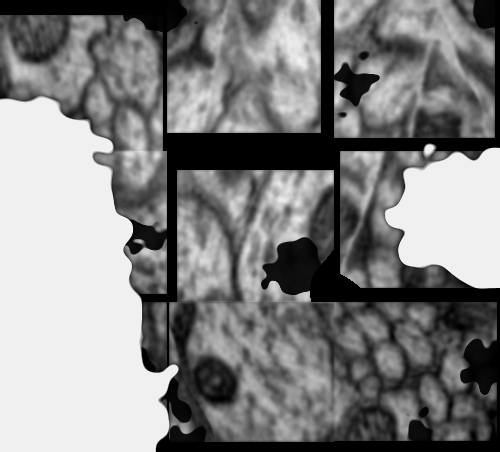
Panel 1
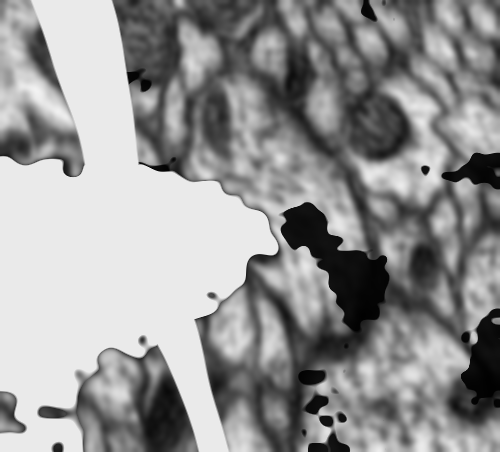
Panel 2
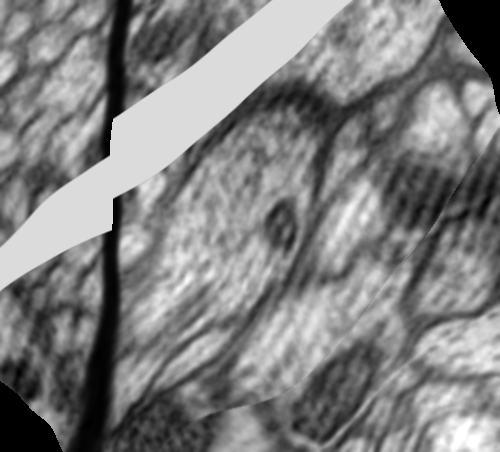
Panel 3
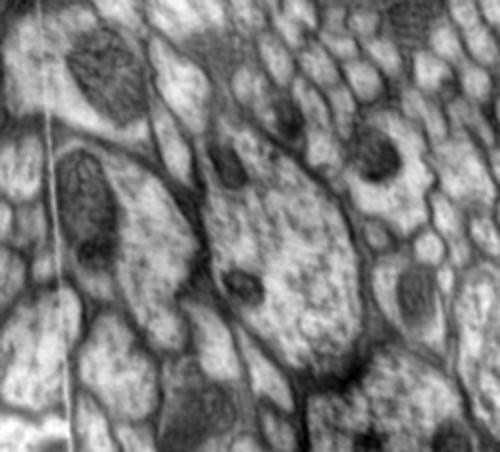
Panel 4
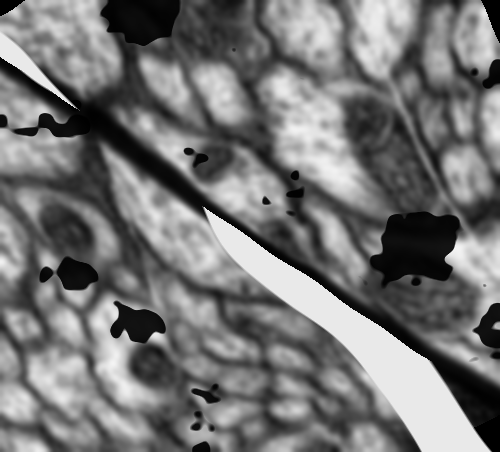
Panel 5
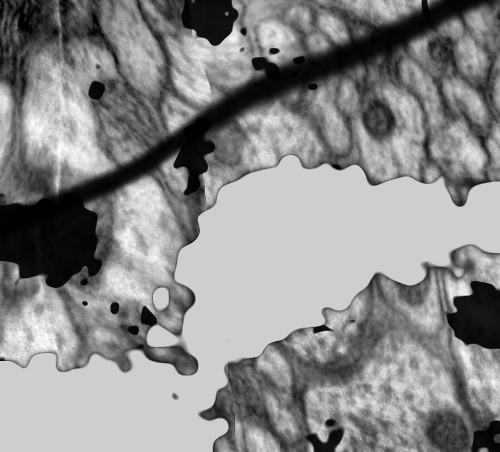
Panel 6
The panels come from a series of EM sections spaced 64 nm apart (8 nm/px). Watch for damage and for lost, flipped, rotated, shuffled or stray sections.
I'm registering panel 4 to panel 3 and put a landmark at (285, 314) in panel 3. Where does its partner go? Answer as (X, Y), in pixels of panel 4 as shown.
(175, 235)

